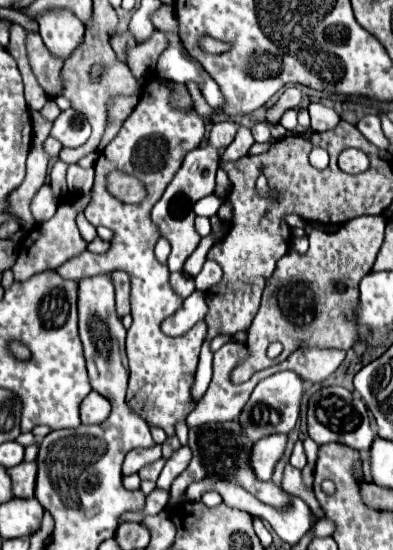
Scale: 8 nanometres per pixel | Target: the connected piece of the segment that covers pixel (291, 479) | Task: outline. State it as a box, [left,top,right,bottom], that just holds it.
[282,464,324,518]

